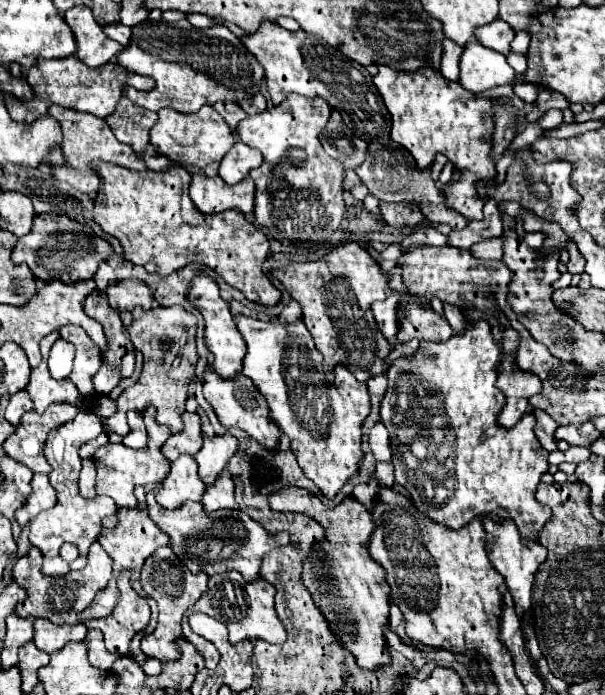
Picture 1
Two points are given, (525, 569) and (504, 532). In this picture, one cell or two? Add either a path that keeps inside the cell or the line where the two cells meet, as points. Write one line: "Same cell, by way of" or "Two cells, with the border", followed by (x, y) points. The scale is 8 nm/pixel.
Same cell, by way of (525, 571), (519, 574)

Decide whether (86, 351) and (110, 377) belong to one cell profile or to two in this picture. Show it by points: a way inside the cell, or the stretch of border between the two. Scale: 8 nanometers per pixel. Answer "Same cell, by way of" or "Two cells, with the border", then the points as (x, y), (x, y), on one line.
Two cells, with the border (96, 397), (96, 391), (93, 385), (93, 377), (96, 375), (96, 372), (99, 371), (103, 357)

